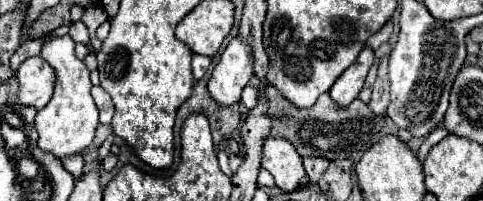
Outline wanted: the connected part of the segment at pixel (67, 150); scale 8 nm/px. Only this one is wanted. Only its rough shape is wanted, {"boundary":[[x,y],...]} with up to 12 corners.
{"boundary":[[70,35],[40,53],[56,69],[54,95],[36,115],[38,147],[82,155],[98,109],[90,71]]}

